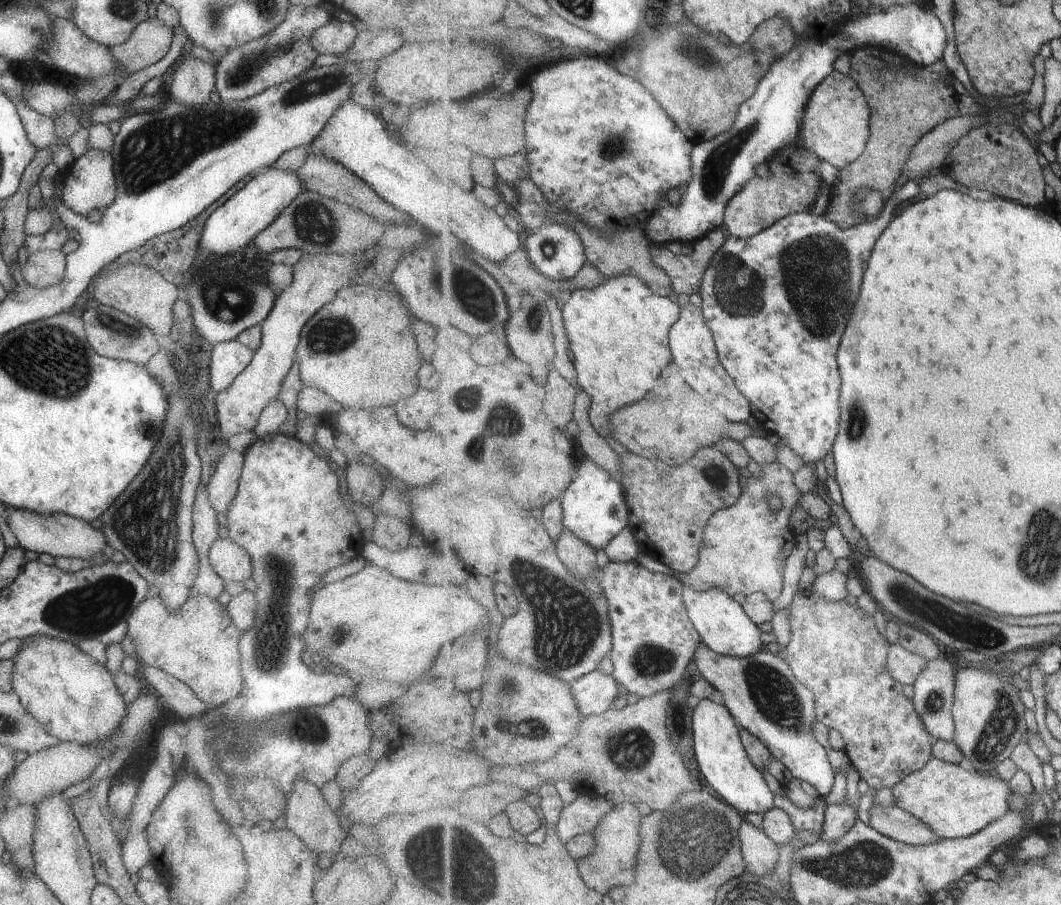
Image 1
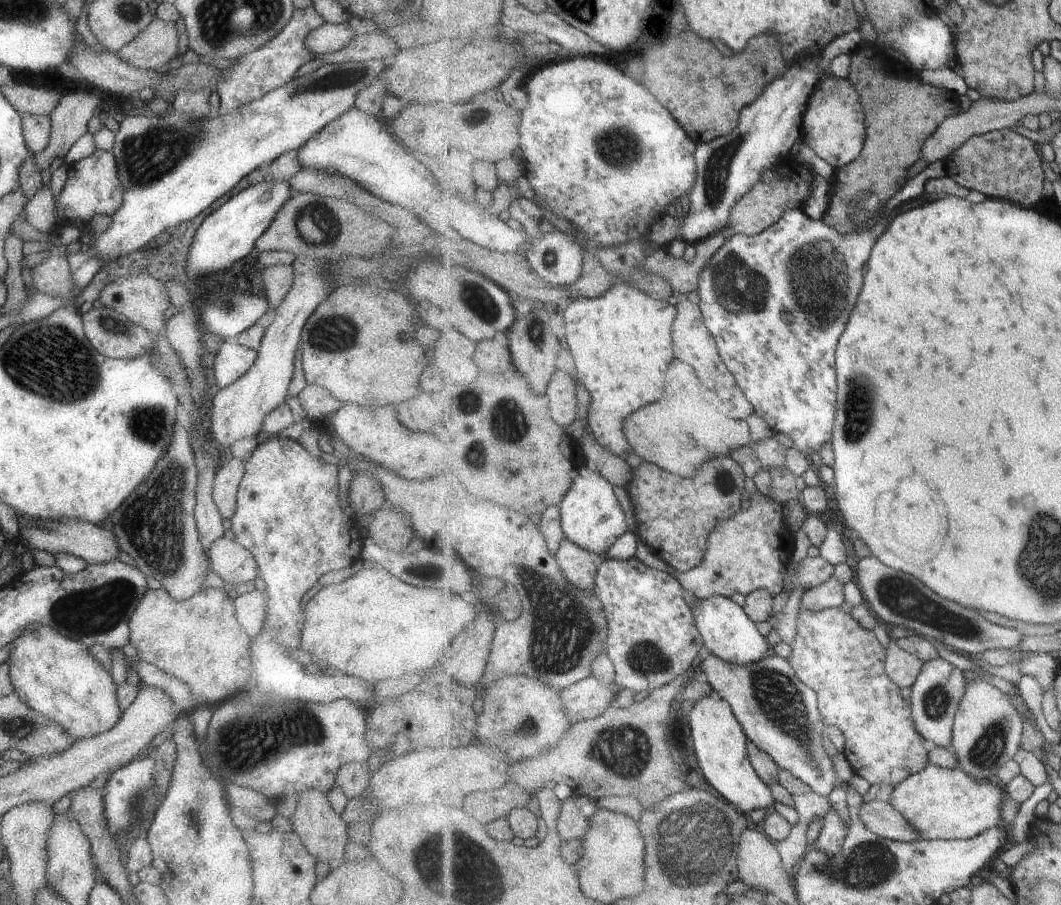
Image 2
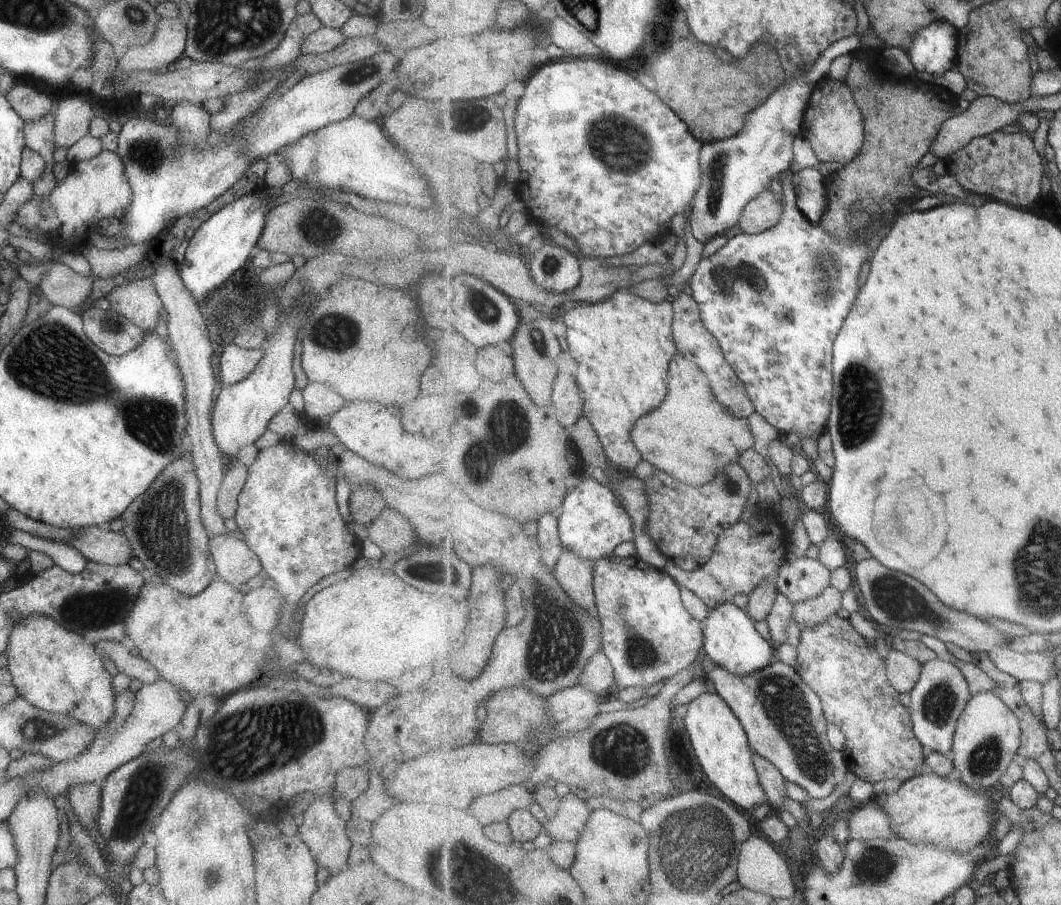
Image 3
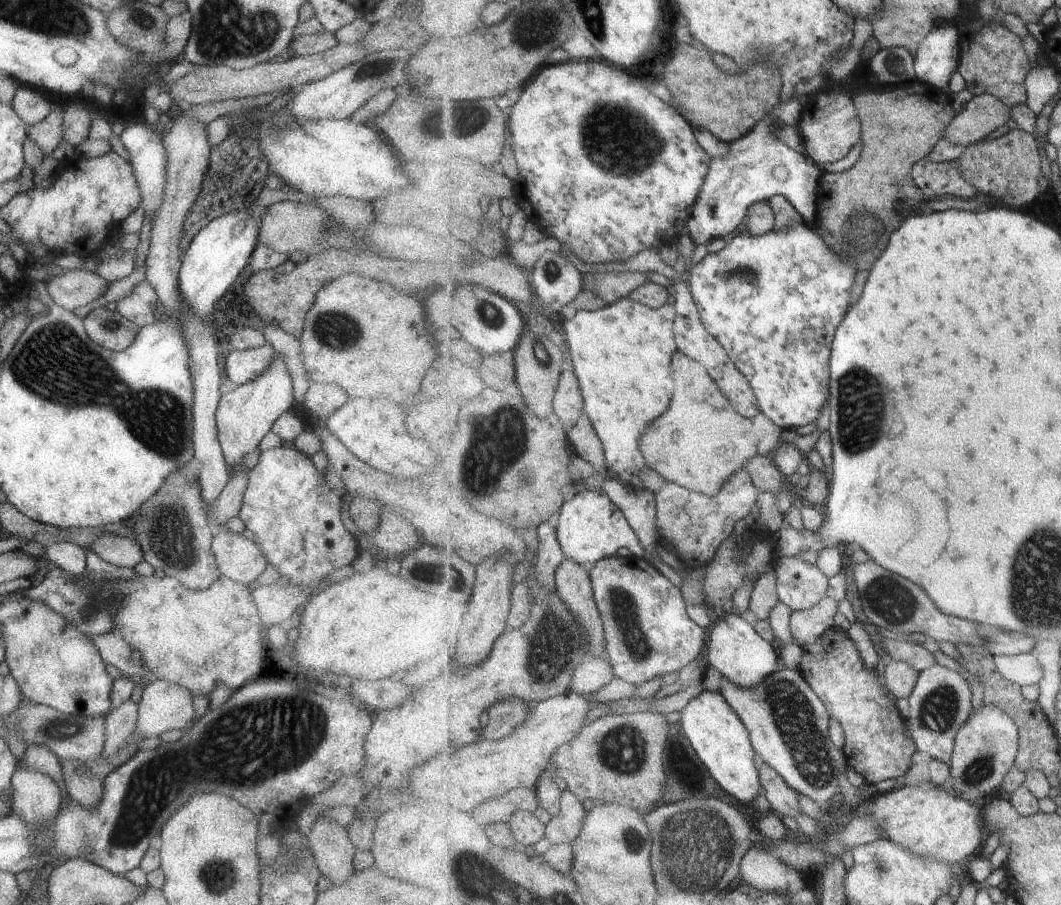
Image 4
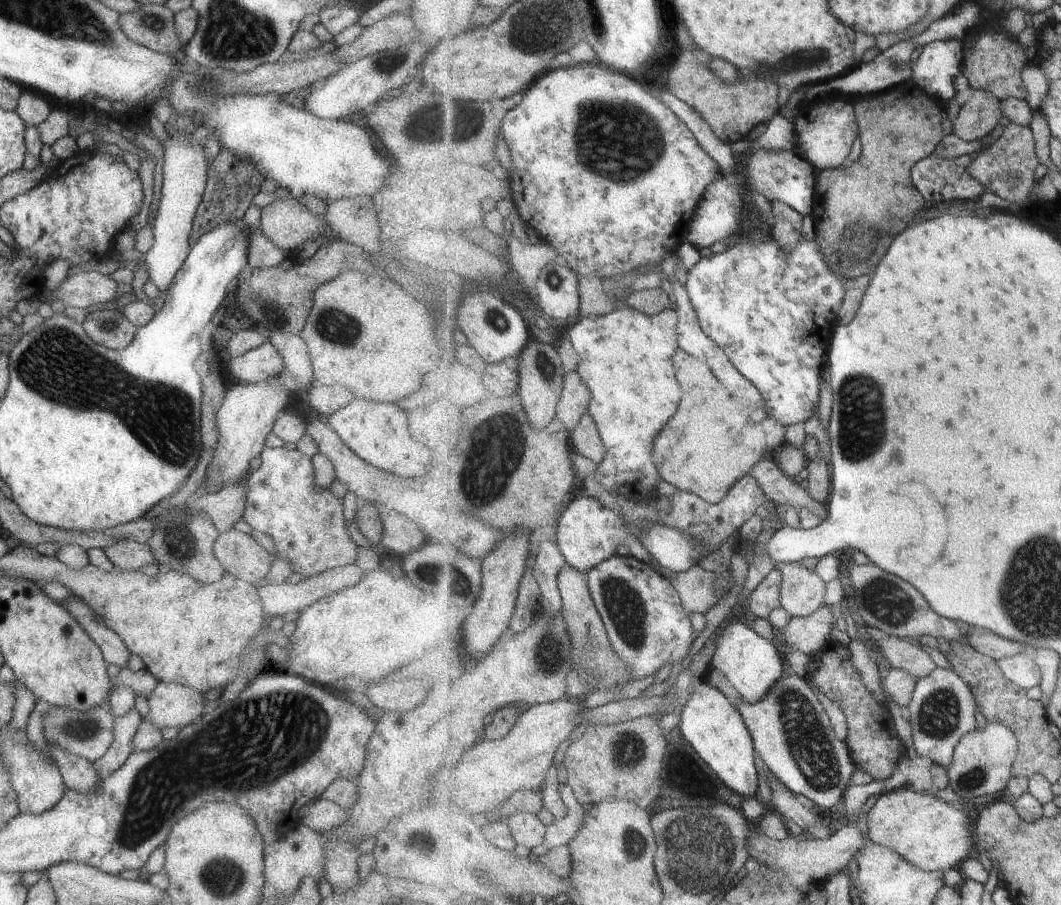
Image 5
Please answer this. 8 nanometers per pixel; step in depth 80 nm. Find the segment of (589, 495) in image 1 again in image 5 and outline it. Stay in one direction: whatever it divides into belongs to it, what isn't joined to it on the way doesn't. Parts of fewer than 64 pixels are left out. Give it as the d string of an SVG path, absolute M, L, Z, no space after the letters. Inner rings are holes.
M588 496L574 499L565 508L565 513L558 519L558 546L566 563L576 570L587 572L596 568L601 562L610 560L618 555L621 546L627 546L631 550L632 557L641 560L644 564L651 565L651 554L641 544L641 540L635 536L629 528L625 518L619 518L615 511L607 508L603 502Z

